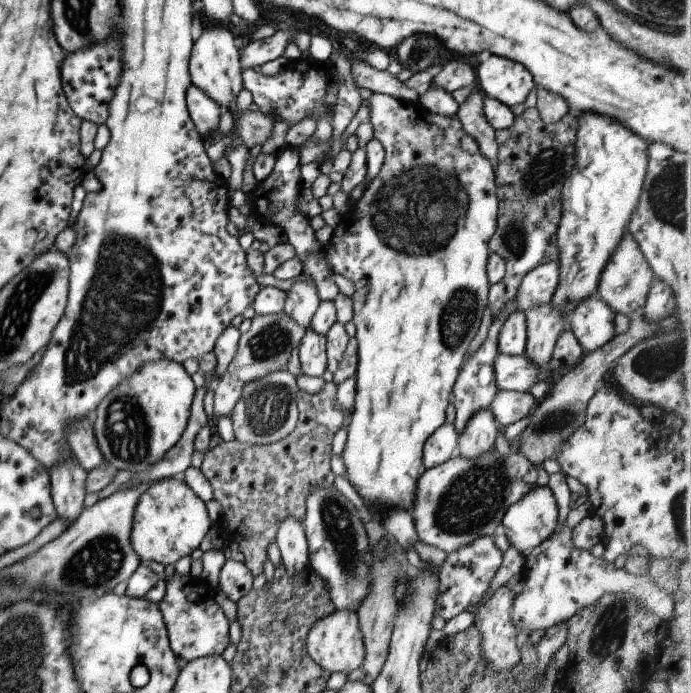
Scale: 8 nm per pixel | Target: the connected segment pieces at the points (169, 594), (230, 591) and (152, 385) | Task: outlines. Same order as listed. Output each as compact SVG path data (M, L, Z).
M177 572L165 582L165 596L157 605L162 612L172 652L188 662L200 657L222 655L230 643L229 622L222 608L214 601L211 587L200 577L180 575Z
M226 560L220 570L217 589L224 591L232 602L237 603L252 590L254 578L245 563Z
M162 358L143 364L124 384L118 384L96 408L96 422L93 424L93 429L96 444L104 455L104 461L108 462L116 472L119 470L132 472L134 478L138 472L144 472L162 460L162 457L182 438L188 426L196 389L183 363Z

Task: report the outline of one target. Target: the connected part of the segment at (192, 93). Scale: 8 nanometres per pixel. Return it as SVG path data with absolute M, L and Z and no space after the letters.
M190 85L186 92L186 102L188 110L201 136L215 134L215 138L220 136L218 124L220 124L220 114L223 109L218 104L214 104L212 98L208 98L201 90L194 85Z

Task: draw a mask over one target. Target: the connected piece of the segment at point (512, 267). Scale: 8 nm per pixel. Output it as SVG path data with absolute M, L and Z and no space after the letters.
M528 107L514 117L514 124L508 130L495 130L498 143L498 166L495 168L498 214L497 227L490 239L489 249L504 260L506 274L500 282L489 286L487 304L492 320L500 314L510 314L506 310L510 310L510 303L518 292L518 286L528 272L542 264L558 261L556 233L562 216L560 194L566 178L576 164L574 144L577 127L575 113L569 112L559 123L546 124L536 107Z

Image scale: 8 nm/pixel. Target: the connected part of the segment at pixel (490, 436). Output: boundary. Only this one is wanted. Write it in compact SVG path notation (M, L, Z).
M490 407L476 412L464 426L458 440L458 454L462 458L478 458L495 449L494 442L498 436L498 428Z

